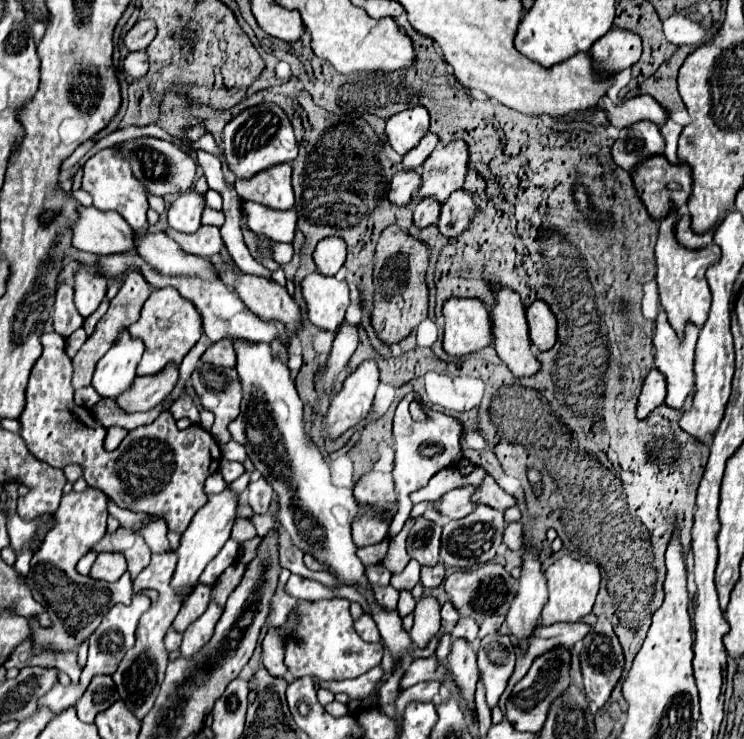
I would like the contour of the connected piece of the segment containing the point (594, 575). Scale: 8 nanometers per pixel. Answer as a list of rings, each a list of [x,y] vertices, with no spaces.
[[[563,556],[545,570],[545,576],[549,584],[549,600],[541,612],[543,624],[577,622],[591,612],[595,596],[599,592],[599,582],[601,582],[599,566],[595,562],[579,562],[571,556]]]

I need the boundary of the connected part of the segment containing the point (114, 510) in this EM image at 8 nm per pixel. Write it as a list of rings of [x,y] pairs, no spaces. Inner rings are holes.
[[[109,500],[109,514],[115,516],[119,520],[121,526],[141,526],[141,520],[147,518],[147,514],[137,514],[137,512],[127,512],[127,510],[121,510],[119,506],[115,506],[111,500]]]

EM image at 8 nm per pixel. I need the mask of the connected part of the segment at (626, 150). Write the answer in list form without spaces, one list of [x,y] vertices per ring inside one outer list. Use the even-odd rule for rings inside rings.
[[[641,120],[621,130],[621,136],[611,146],[611,158],[619,168],[631,172],[631,168],[635,168],[639,160],[653,154],[661,154],[663,146],[665,142],[659,134],[657,124]]]

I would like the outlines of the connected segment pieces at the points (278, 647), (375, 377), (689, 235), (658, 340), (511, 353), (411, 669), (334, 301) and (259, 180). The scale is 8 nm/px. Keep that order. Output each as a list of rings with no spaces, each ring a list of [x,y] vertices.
[[[269,630],[261,642],[263,666],[275,678],[285,678],[287,674],[287,670],[283,668],[283,642],[285,642],[285,634],[279,630]]]
[[[363,362],[349,378],[343,382],[343,388],[333,396],[323,424],[327,428],[329,440],[337,440],[349,428],[357,426],[367,418],[375,390],[379,386],[379,372],[375,362]]]
[[[683,208],[681,216],[679,216],[679,228],[677,228],[677,240],[685,246],[685,248],[705,248],[713,242],[713,230],[697,234],[693,232],[691,224],[689,224],[689,214]]]
[[[661,310],[657,320],[655,320],[655,334],[653,334],[653,348],[655,348],[655,368],[665,376],[667,382],[667,394],[665,394],[665,404],[681,410],[685,398],[689,396],[693,388],[693,356],[695,356],[695,344],[697,344],[699,328],[691,322],[685,326],[685,336],[677,338],[675,330],[667,324],[667,316]]]
[[[483,276],[487,284],[491,284],[491,292],[495,298],[495,306],[489,310],[491,320],[491,332],[493,332],[493,348],[497,350],[497,356],[507,364],[507,368],[513,372],[513,376],[531,376],[539,370],[539,362],[535,360],[535,352],[531,348],[529,336],[527,336],[527,320],[523,316],[523,304],[519,300],[519,294],[511,288],[501,288],[499,280],[493,276]]]
[[[431,656],[431,660],[415,660],[407,666],[401,686],[399,688],[409,688],[413,684],[419,684],[423,680],[441,680],[443,678],[443,664],[439,664],[435,660],[435,656]]]
[[[313,272],[303,278],[301,292],[307,304],[309,322],[321,330],[335,332],[341,326],[349,306],[347,282],[337,280],[335,276],[319,276]]]
[[[279,164],[251,180],[239,180],[235,182],[235,190],[241,196],[241,200],[259,202],[273,210],[291,210],[293,208],[291,166]]]

